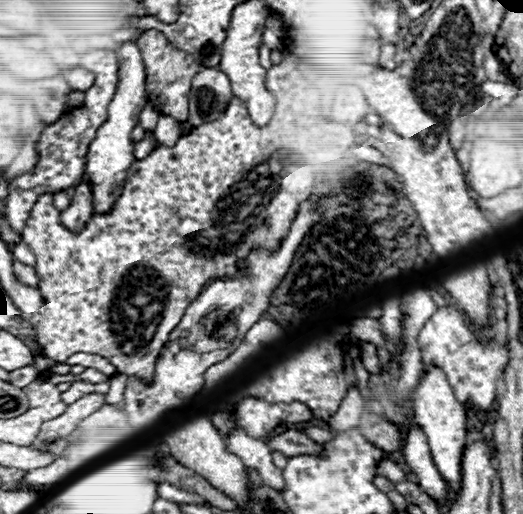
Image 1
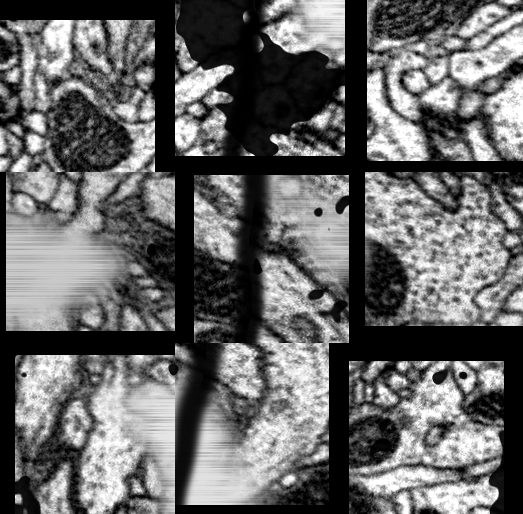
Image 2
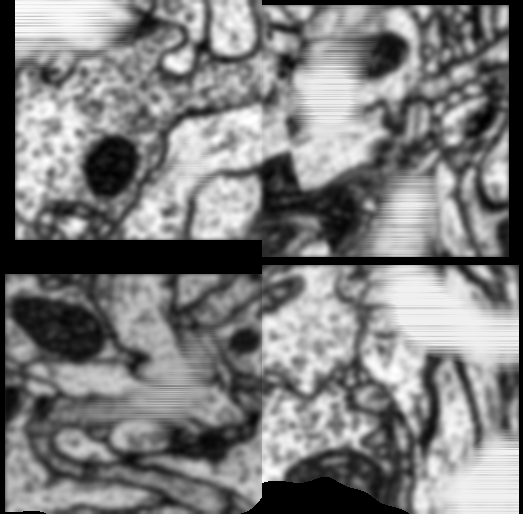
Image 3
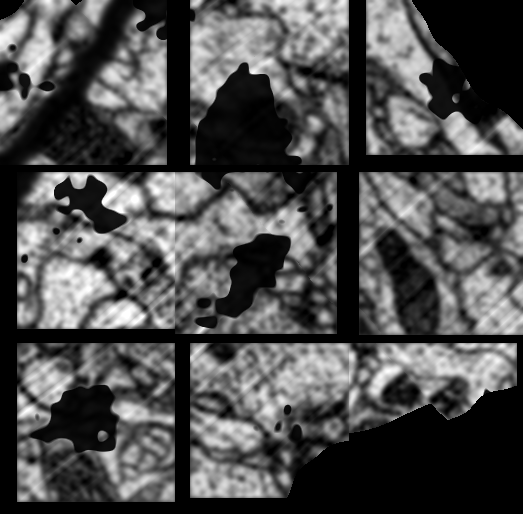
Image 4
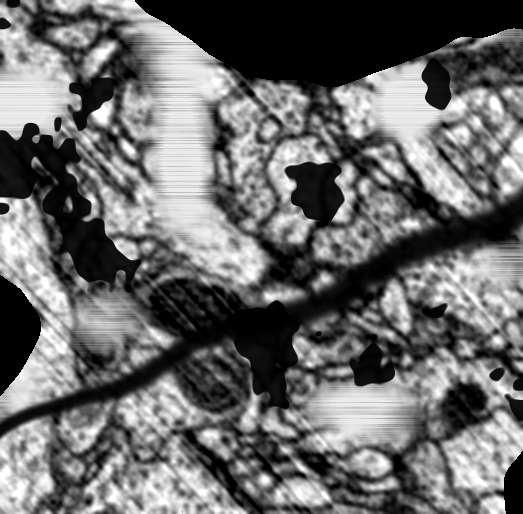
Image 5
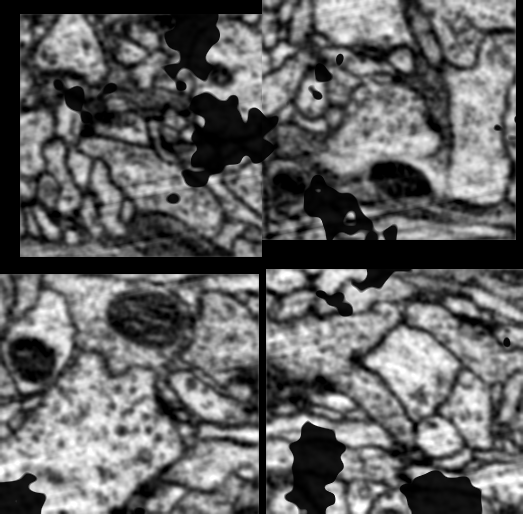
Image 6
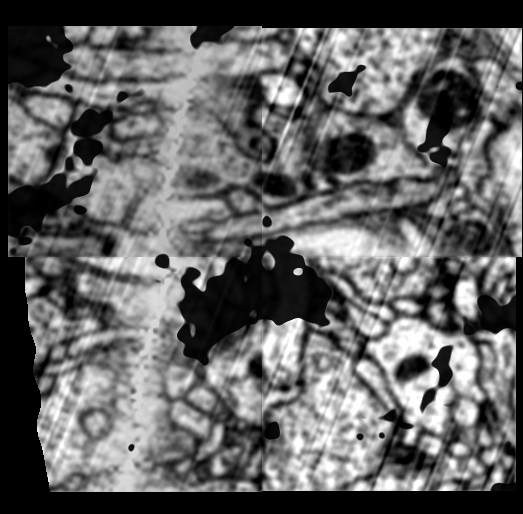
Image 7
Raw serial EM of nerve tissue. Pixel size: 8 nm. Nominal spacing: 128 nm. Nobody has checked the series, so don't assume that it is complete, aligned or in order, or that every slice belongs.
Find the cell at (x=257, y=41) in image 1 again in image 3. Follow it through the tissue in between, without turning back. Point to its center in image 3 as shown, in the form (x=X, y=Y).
(x=232, y=31)

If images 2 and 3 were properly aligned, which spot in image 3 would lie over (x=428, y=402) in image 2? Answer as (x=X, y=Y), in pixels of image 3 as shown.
(x=9, y=292)

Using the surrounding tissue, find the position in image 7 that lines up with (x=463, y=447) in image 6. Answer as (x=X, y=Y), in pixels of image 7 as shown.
(x=16, y=99)

